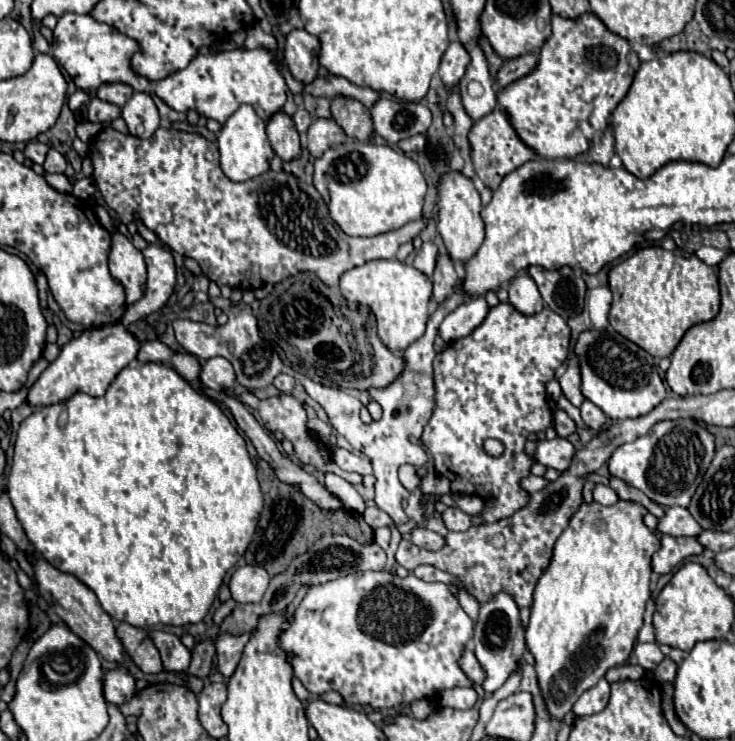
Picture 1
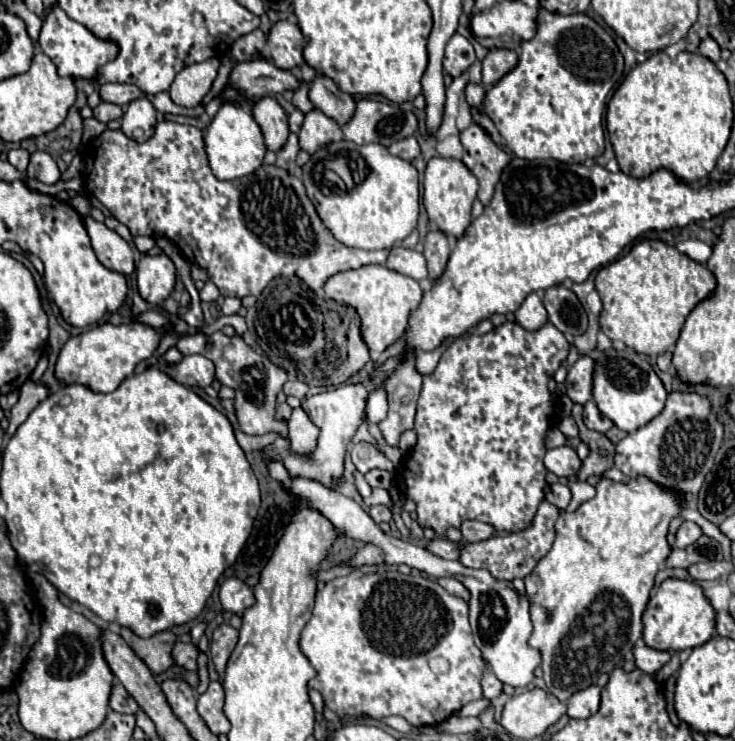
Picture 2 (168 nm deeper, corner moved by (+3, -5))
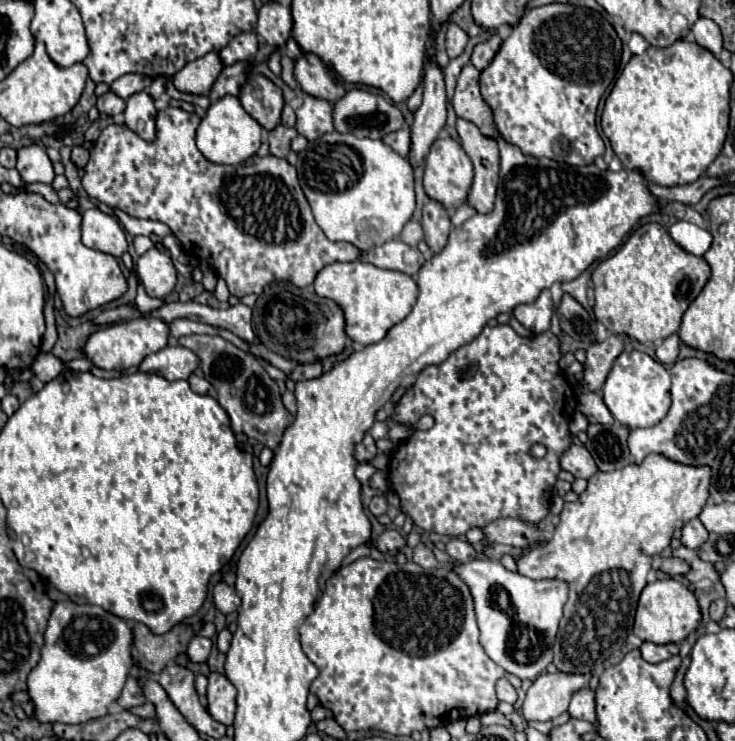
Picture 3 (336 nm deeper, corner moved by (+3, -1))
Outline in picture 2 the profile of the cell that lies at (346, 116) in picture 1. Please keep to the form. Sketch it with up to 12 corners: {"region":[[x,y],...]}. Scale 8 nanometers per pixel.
{"region":[[325,75],[311,81],[309,99],[319,111],[347,123],[355,99]]}

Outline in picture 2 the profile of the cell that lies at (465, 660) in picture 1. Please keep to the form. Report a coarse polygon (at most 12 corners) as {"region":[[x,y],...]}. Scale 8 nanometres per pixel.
{"region":[[489,669],[483,673],[481,685],[489,701],[503,693],[503,683]]}

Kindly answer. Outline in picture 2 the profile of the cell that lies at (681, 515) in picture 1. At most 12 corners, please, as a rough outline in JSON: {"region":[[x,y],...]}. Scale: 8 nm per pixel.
{"region":[[683,521],[675,535],[675,547],[685,549],[703,531],[693,521]]}

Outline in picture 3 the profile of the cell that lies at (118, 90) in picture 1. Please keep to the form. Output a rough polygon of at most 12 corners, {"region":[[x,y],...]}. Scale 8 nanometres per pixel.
{"region":[[123,75],[111,83],[121,99],[147,89],[153,79]]}

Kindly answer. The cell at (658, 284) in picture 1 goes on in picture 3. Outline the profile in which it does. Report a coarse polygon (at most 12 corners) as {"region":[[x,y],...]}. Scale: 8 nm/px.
{"region":[[659,223],[595,267],[611,333],[679,331],[711,269]]}

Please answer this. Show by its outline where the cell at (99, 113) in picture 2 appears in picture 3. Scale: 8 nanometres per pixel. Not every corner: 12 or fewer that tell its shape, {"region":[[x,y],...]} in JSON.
{"region":[[115,93],[97,99],[101,115],[119,117],[125,111],[125,99]]}

